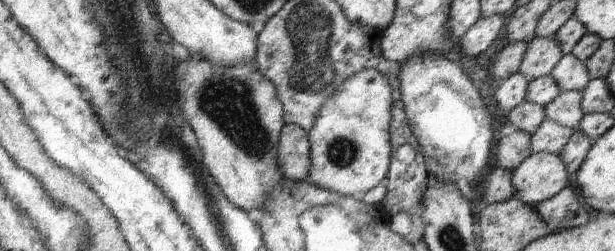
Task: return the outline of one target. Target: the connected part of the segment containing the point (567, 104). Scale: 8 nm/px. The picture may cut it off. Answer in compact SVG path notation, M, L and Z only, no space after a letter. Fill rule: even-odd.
M563 91L547 106L544 106L545 118L571 130L577 131L578 124L586 114L581 106L582 91Z

